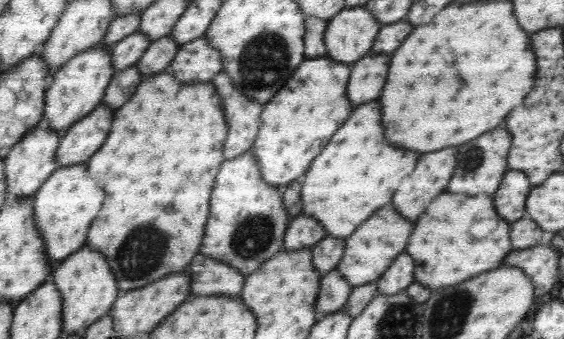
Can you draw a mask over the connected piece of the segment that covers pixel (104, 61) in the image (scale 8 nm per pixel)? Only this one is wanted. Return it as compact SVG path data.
M104 44L88 48L72 56L64 66L52 70L44 99L44 123L47 123L54 132L62 135L76 121L82 120L92 112L96 105L103 102L106 87L115 73L112 68L112 56Z

